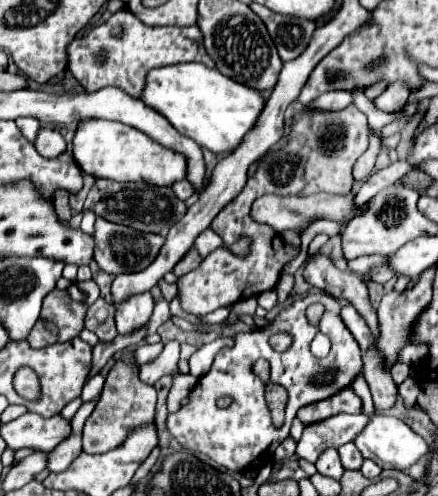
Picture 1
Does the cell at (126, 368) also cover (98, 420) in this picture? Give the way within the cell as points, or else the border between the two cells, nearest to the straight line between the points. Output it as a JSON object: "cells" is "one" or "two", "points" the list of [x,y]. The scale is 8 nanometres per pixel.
{"cells":"one","points":[[118,398]]}

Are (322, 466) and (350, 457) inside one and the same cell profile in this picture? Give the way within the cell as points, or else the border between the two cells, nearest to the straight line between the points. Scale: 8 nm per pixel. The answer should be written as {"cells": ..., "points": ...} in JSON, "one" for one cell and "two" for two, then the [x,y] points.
{"cells":"two","points":[[338,450],[341,463],[343,464],[343,467],[346,470]]}

